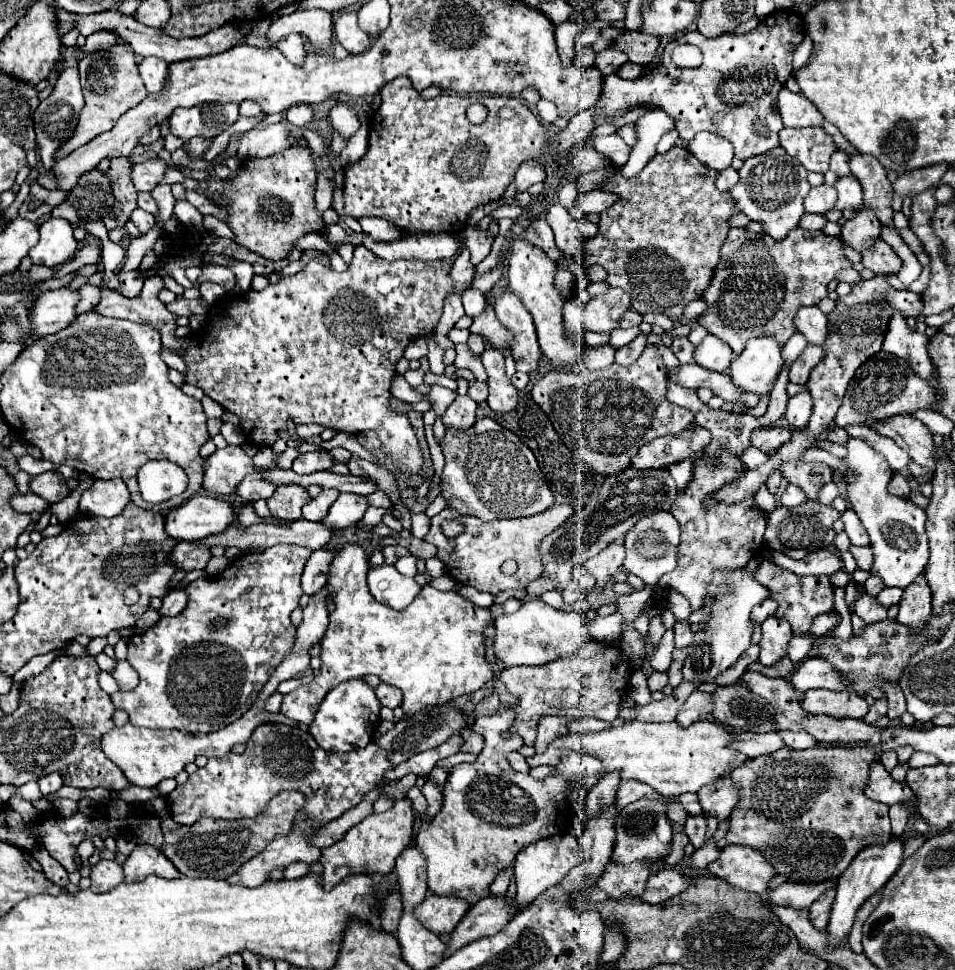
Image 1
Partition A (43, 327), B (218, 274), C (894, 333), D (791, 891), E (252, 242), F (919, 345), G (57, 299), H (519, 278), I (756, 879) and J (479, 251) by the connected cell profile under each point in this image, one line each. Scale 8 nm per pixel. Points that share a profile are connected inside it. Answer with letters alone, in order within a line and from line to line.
A G
B
C F
D
E
H
I
J

